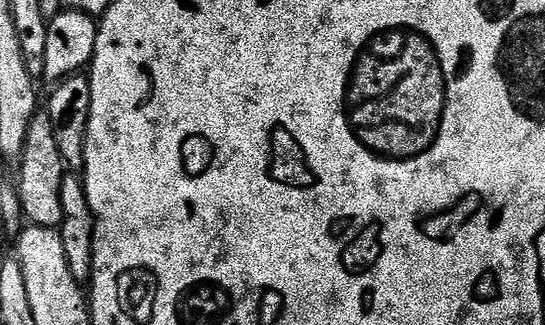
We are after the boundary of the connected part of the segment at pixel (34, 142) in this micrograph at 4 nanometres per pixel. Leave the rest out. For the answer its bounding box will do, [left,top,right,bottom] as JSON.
[17,117,65,229]

